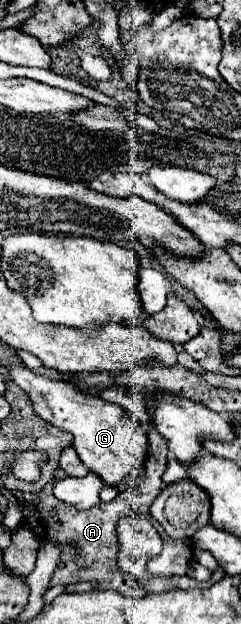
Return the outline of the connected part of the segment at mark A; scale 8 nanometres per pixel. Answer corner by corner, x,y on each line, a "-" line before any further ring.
152,428
152,432
146,434
150,438
150,456
148,464
144,466
144,476
140,476
140,480
132,480
132,488
122,488
120,494
108,504
100,502
90,510
76,510
52,496
52,484
46,484
38,494
20,492
20,496
16,496
24,514
24,526
42,536
44,540
58,542
62,548
60,562
64,564
60,564
60,568
54,570
50,586
90,580
96,582
98,590
116,590
132,598
140,598
146,594
144,588
140,588
140,584
128,572
124,572
122,566
118,566
120,542
116,536
118,522
128,514
148,514
148,508
164,488
162,474
168,464
168,440
160,432
156,432
156,428

